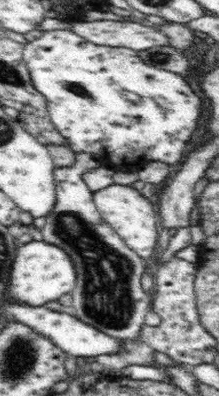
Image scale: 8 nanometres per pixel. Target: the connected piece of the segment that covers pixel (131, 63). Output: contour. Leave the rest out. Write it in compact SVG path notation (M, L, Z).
M50 30L44 31L41 37L34 41L27 42L24 45L23 57L27 64L32 84L47 99L47 110L53 125L57 131L65 137L69 142L69 147L75 151L77 155L85 155L86 153L97 154L101 162L108 161L113 167L121 167L121 163L127 161L126 167L142 168L148 161L160 161L167 164L177 164L182 158L182 153L187 147L187 141L191 139L195 127L197 127L197 119L201 113L201 99L191 90L191 86L185 80L185 76L157 69L152 65L147 65L138 54L137 51L129 48L112 48L111 46L95 45L93 42L87 41L84 37L77 35L71 30Z

